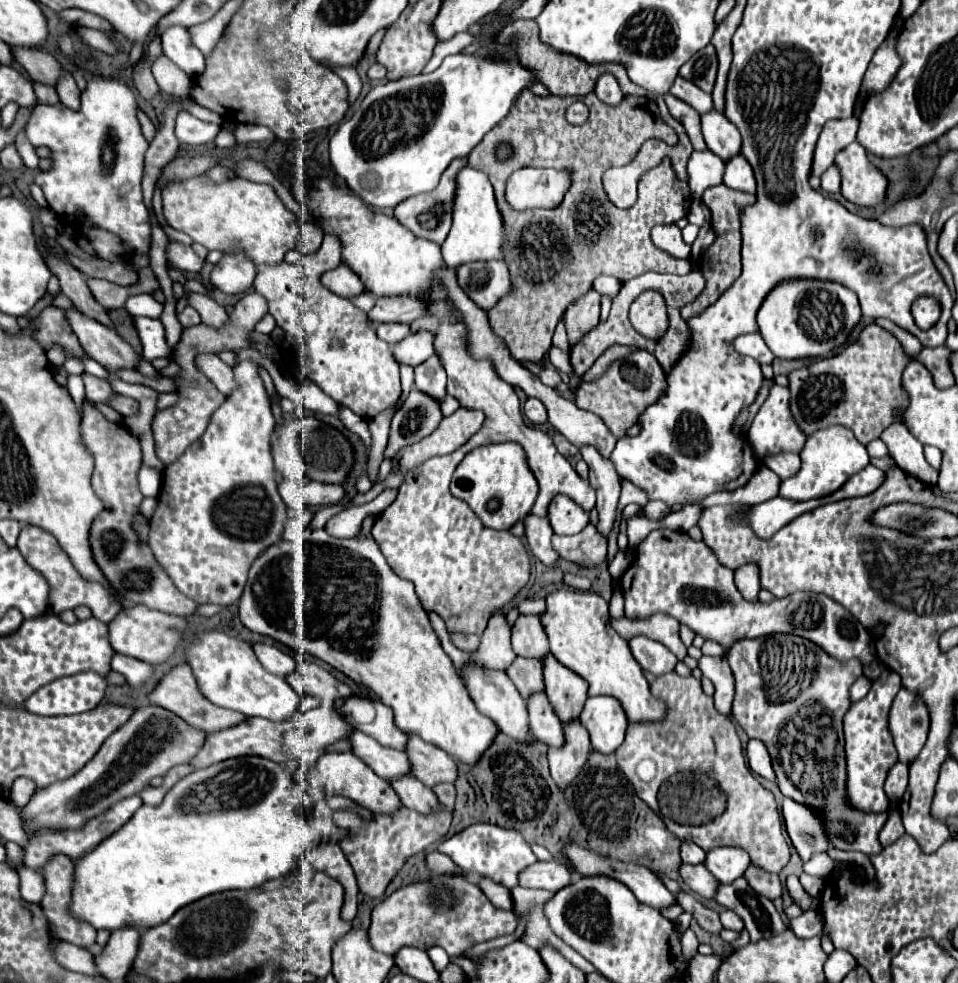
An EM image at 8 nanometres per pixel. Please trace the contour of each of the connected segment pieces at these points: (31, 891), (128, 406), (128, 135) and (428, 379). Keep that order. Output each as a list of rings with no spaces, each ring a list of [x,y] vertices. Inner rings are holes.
[[[18,867],[20,873],[20,893],[26,901],[42,901],[44,893],[46,893],[46,883],[44,883],[44,875],[32,871],[30,867]]]
[[[118,395],[118,397],[114,397],[114,401],[110,401],[110,405],[112,405],[120,415],[124,415],[124,417],[132,417],[132,415],[136,415],[136,413],[140,411],[140,403],[138,403],[136,399],[132,399],[132,397],[122,397],[122,395]]]
[[[94,75],[88,79],[86,89],[82,91],[82,107],[78,111],[68,109],[61,102],[57,105],[38,103],[32,111],[24,127],[26,139],[36,147],[46,146],[52,149],[52,171],[44,171],[36,175],[34,183],[44,191],[48,205],[72,225],[78,225],[76,213],[84,213],[84,217],[116,235],[120,235],[132,251],[146,253],[150,249],[150,219],[148,209],[142,201],[142,167],[144,153],[148,149],[148,141],[142,135],[142,127],[138,121],[138,103],[136,95],[118,75],[102,77]]]
[[[432,355],[424,363],[420,363],[414,369],[414,381],[416,389],[422,389],[424,393],[430,393],[432,397],[438,397],[438,401],[446,395],[446,371],[440,363],[438,355]]]

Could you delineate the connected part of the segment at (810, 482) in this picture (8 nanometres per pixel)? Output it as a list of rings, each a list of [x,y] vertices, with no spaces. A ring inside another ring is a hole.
[[[842,427],[820,429],[818,433],[812,433],[804,445],[804,451],[800,451],[800,457],[802,457],[802,467],[798,475],[782,481],[782,489],[780,489],[782,497],[794,501],[824,497],[826,493],[840,489],[854,473],[862,471],[870,463],[866,447],[858,443],[858,439],[854,437],[854,433],[850,433],[850,429],[842,429]]]

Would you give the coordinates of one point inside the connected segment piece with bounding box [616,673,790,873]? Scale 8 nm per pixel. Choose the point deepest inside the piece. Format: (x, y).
(693, 740)

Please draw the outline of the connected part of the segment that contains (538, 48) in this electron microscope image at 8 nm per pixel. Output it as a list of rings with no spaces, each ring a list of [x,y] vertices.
[[[522,19],[522,21],[508,25],[508,29],[501,31],[496,40],[504,44],[514,40],[518,57],[522,57],[522,61],[526,61],[526,65],[530,65],[530,69],[538,69],[538,75],[542,75],[542,85],[546,85],[552,91],[552,95],[561,97],[584,96],[596,87],[598,77],[604,73],[610,73],[616,77],[624,95],[634,95],[634,93],[644,95],[642,89],[638,89],[638,85],[634,85],[628,79],[626,69],[622,69],[622,65],[586,65],[582,61],[574,61],[574,57],[558,57],[552,49],[542,49],[542,43],[538,41],[538,27],[530,19]]]

